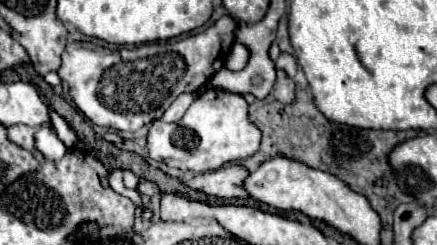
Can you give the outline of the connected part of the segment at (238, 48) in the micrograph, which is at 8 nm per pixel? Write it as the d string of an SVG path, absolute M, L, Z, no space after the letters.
M235 42L233 48L231 48L231 54L229 54L225 66L227 66L229 70L243 70L245 64L247 64L247 58L249 58L247 48L243 48L243 44Z

